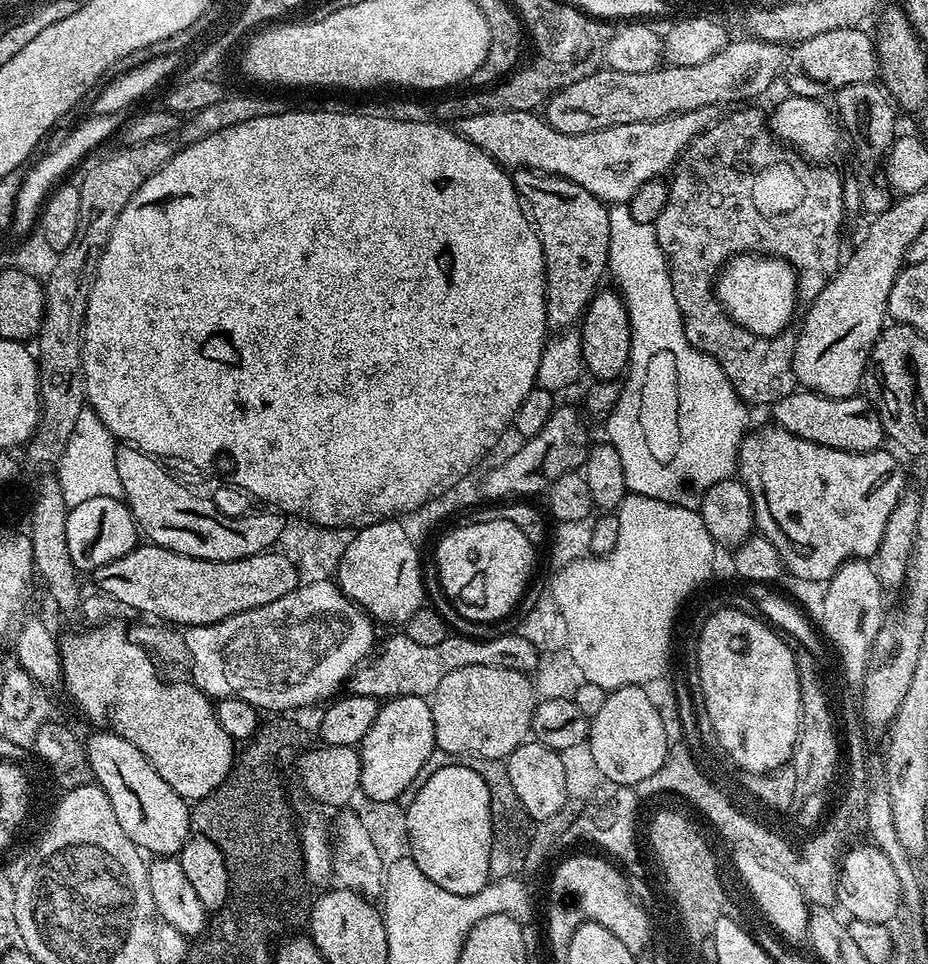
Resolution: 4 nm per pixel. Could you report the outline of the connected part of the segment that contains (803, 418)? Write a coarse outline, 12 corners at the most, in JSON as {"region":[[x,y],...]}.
{"region":[[797,390],[777,400],[775,427],[798,438],[864,452],[886,440],[860,394]]}

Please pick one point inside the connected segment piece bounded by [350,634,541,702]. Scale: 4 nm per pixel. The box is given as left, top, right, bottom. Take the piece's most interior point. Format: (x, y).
(401, 667)

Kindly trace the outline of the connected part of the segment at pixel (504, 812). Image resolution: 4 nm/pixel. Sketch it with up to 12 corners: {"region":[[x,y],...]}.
{"region":[[467,757],[490,794],[489,877],[524,872],[534,821],[502,760]]}

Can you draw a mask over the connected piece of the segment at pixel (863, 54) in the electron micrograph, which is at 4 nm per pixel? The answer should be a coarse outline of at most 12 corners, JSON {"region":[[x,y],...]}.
{"region":[[863,27],[795,45],[793,96],[823,97],[877,79],[876,41]]}

